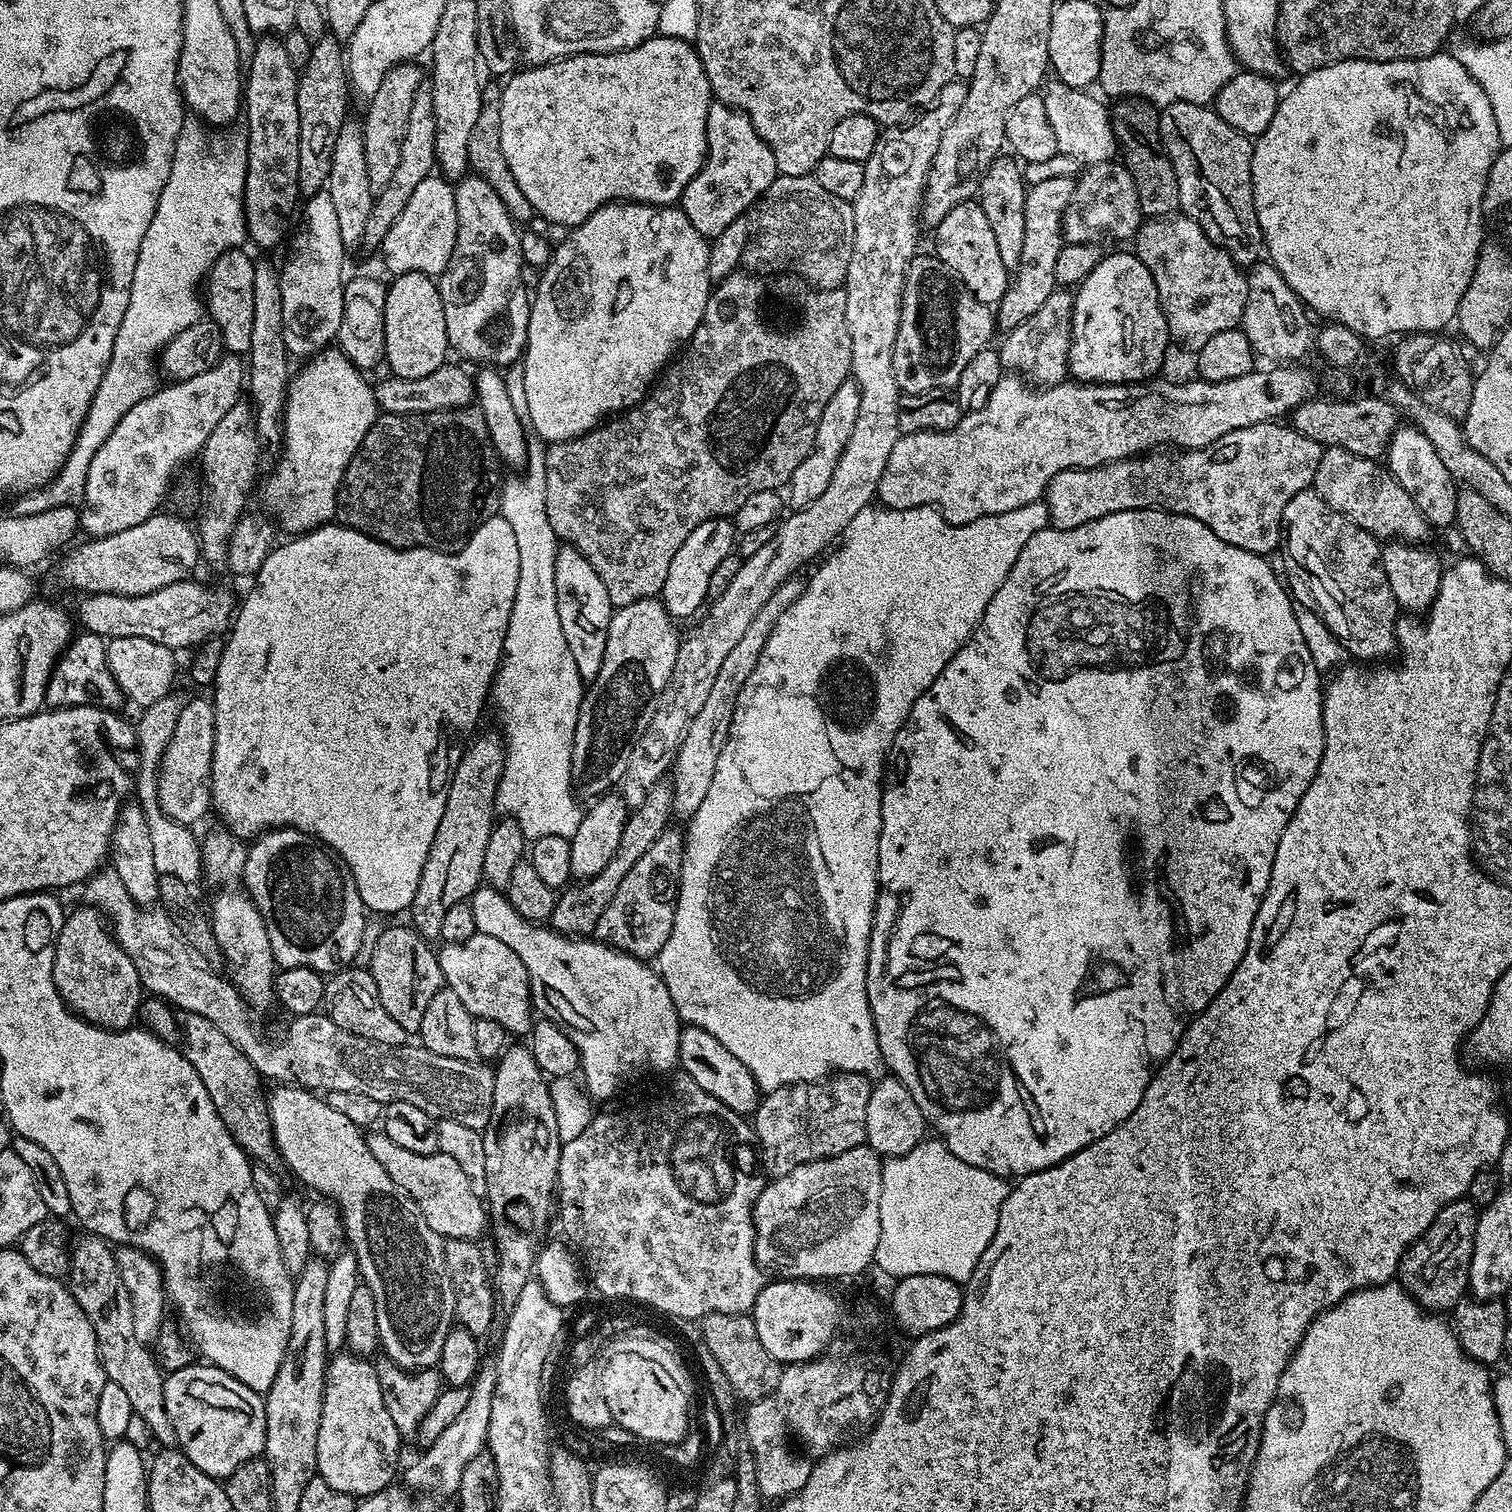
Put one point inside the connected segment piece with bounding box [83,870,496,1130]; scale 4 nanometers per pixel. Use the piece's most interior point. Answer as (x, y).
(320, 1054)

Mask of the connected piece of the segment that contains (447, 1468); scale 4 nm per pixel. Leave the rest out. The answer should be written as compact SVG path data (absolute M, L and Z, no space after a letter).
M481 1363L480 1369L476 1372L476 1379L469 1387L470 1398L467 1399L466 1406L459 1411L458 1418L454 1419L454 1422L447 1426L442 1434L439 1434L436 1442L420 1452L421 1456L405 1472L403 1469L402 1480L403 1476L405 1480L403 1483L413 1493L431 1494L436 1498L452 1498L459 1493L462 1470L466 1470L470 1458L485 1451L488 1442L488 1427L490 1426L490 1405L494 1402L494 1390L497 1382L498 1374L495 1363Z

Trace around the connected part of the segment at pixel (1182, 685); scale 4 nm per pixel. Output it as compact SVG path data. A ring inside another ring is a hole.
M1135 508L1106 514L1094 522L1074 526L1074 530L1049 526L1035 532L1030 542L1022 546L1010 574L1006 574L1006 582L1002 582L998 594L990 598L990 606L986 606L980 616L972 637L961 646L958 654L954 654L954 658L950 658L942 674L934 678L918 702L914 702L908 719L897 730L882 781L882 830L878 838L880 893L876 895L876 913L868 947L866 994L874 1030L878 1034L883 1067L900 1080L906 1090L910 1090L910 1098L918 1102L925 1125L929 1129L936 1128L935 1135L953 1154L962 1158L962 1162L970 1162L970 1166L978 1166L978 1170L986 1170L995 1176L1019 1178L1061 1164L1078 1150L1110 1134L1110 1130L1126 1122L1126 1118L1138 1110L1138 1102L1142 1102L1146 1086L1150 1086L1152 1077L1179 1044L1193 1018L1208 1008L1209 1002L1224 989L1234 974L1238 962L1242 962L1258 906L1268 892L1278 838L1282 838L1282 830L1286 830L1302 794L1306 794L1314 774L1318 774L1318 762L1322 762L1324 749L1322 672L1314 666L1306 638L1302 638L1302 630L1298 630L1293 603L1289 589L1278 582L1265 557L1222 542L1222 538L1218 538L1210 526L1198 522L1198 518L1180 516L1162 508Z

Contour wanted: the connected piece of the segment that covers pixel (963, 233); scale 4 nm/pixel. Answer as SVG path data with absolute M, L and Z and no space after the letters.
M965 202L956 204L942 222L935 225L937 248L934 255L942 261L952 275L974 294L978 302L986 306L999 305L1002 294L1006 294L1010 270L1002 266L1002 258L998 258L998 245L994 233L990 231L990 221L982 214L979 203Z

